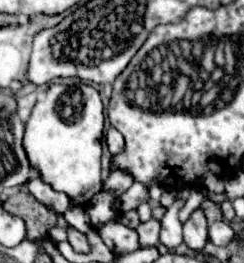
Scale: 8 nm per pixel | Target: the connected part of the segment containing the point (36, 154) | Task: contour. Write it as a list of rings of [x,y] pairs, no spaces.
[[[84,82],[78,84],[52,84],[42,100],[36,102],[32,116],[26,124],[24,132],[24,148],[28,160],[34,168],[40,170],[40,176],[54,190],[68,194],[76,204],[86,204],[94,194],[98,194],[102,186],[100,178],[100,158],[102,158],[102,136],[104,136],[104,106],[100,92]]]

